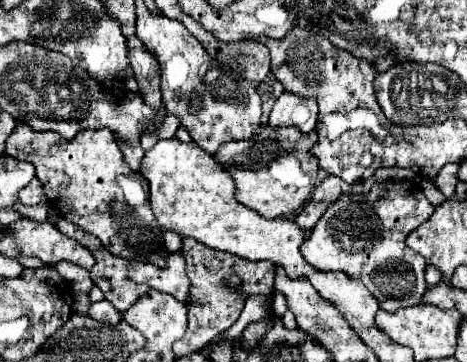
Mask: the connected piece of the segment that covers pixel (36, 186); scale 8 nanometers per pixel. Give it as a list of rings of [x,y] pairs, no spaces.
[[[34,178],[34,180],[18,194],[18,200],[20,200],[22,204],[46,204],[46,196],[44,196],[42,184]]]

